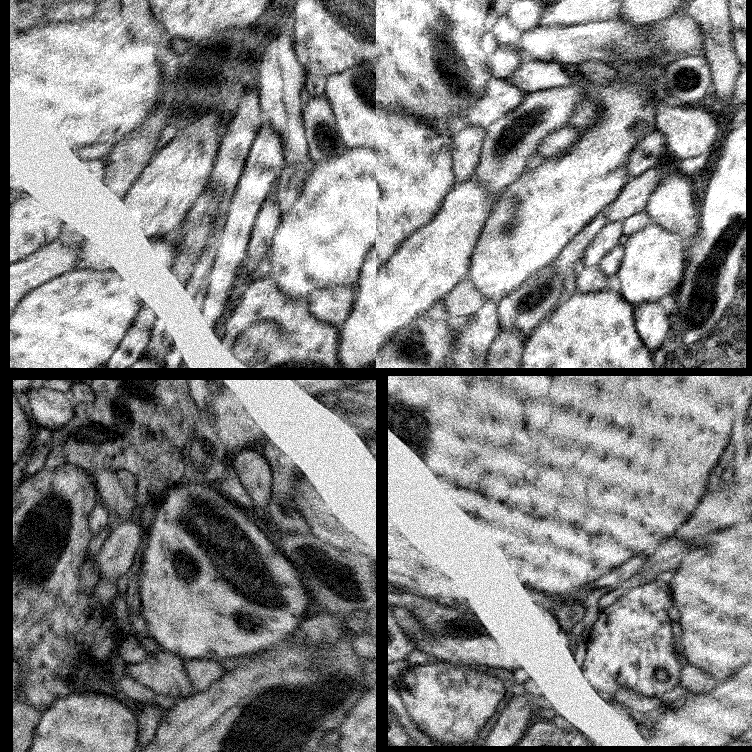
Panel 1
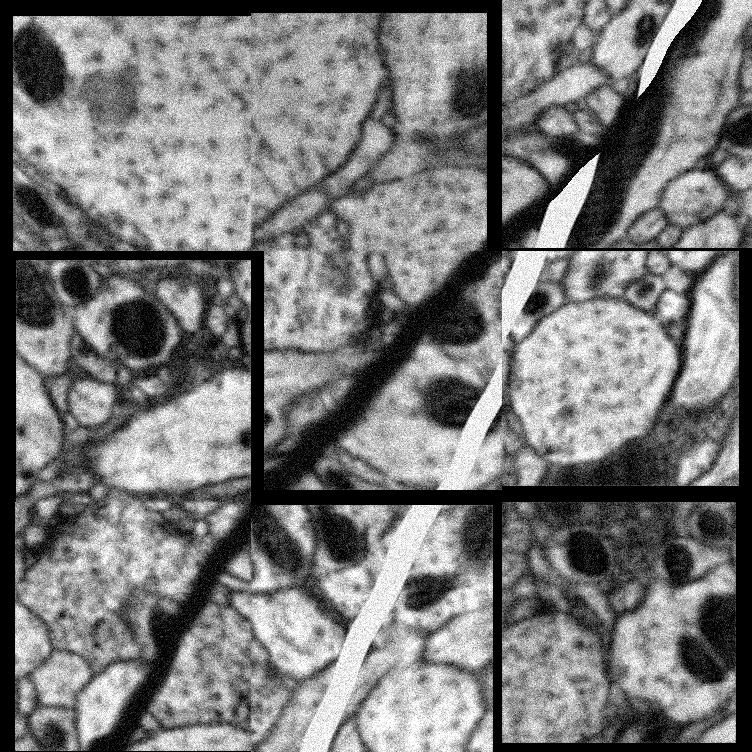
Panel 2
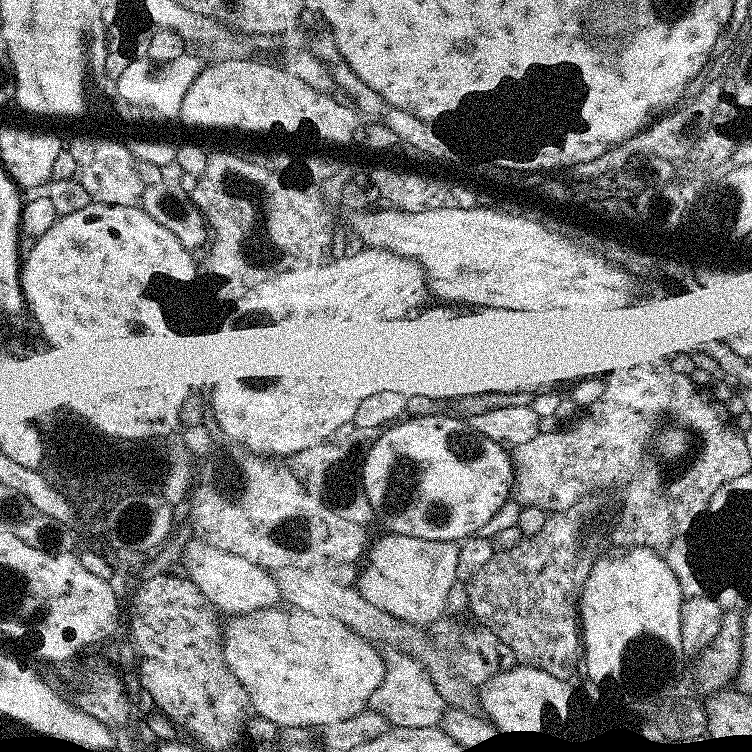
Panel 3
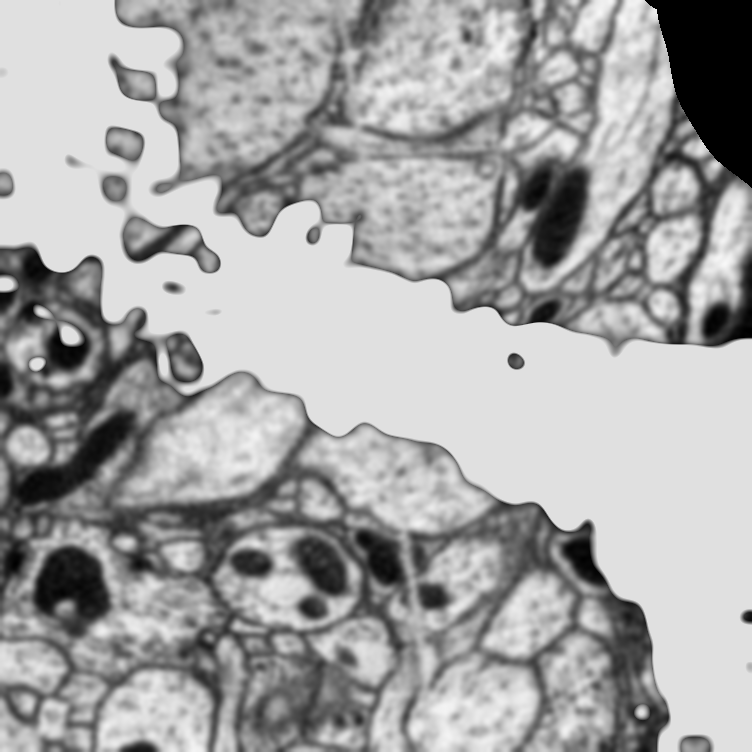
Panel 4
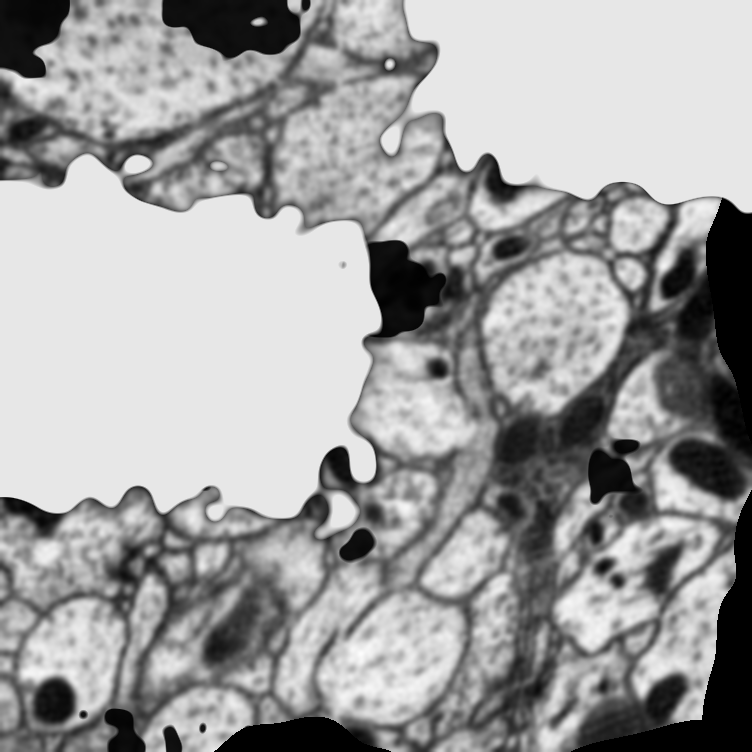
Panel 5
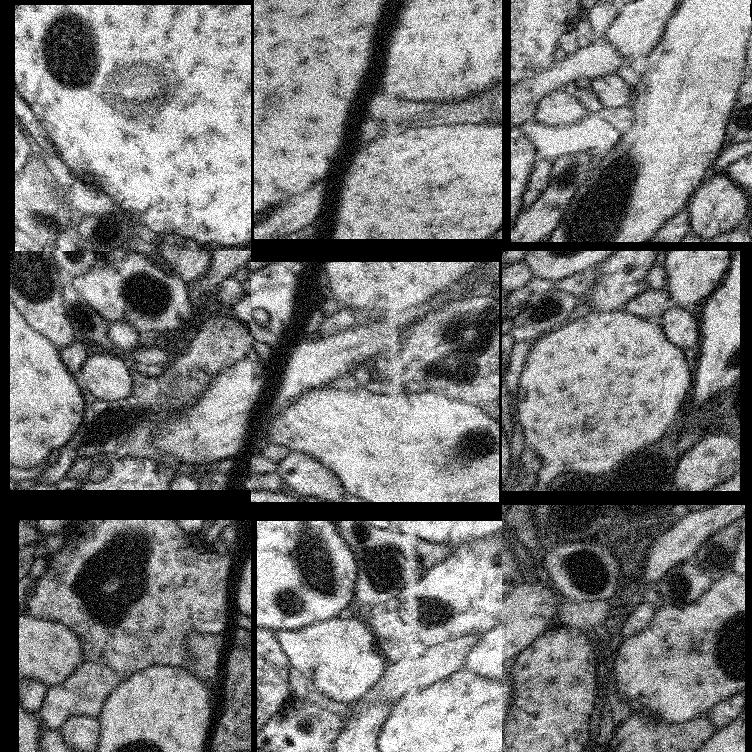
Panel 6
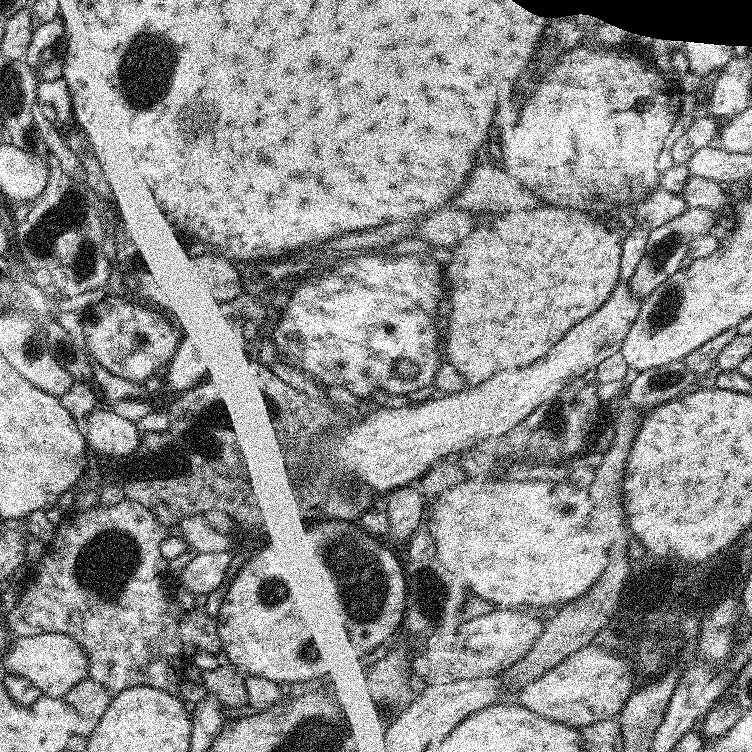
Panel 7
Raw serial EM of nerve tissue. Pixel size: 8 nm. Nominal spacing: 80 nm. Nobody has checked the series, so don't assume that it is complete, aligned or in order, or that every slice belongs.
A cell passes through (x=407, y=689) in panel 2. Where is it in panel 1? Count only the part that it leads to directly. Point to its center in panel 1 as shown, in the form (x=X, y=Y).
(x=72, y=326)

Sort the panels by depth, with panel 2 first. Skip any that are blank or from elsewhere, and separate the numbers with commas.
2, 3, 6, 4, 5, 7, 1

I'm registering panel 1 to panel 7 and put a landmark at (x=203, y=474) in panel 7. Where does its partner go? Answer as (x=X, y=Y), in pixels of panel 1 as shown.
(x=115, y=437)

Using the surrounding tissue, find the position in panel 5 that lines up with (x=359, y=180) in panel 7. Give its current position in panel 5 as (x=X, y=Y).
(x=213, y=58)

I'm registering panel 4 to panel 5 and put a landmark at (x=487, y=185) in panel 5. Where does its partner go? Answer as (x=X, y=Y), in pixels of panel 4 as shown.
(x=535, y=250)

